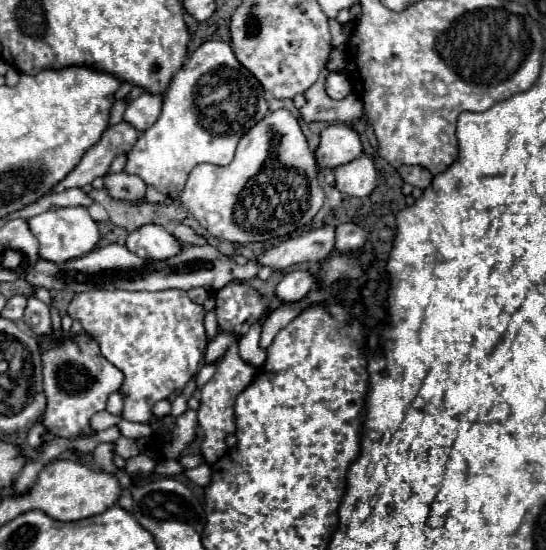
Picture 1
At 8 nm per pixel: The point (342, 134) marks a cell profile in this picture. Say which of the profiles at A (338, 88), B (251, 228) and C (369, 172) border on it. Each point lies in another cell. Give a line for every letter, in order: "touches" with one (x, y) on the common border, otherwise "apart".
A: apart
B: touches (316, 160)
C: touches (347, 161)

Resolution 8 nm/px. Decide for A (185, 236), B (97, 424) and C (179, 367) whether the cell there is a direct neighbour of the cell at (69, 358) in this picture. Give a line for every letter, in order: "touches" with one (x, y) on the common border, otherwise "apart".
A: apart
B: touches (91, 417)
C: touches (105, 359)

